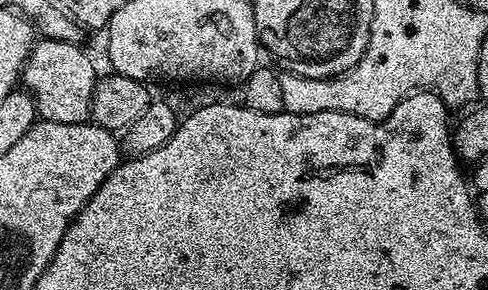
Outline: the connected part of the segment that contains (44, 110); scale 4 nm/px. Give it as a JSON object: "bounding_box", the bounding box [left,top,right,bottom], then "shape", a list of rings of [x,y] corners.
{"bounding_box":[19,37,99,124],"shape":[[[42,37],[34,41],[33,49],[29,51],[29,58],[19,78],[36,103],[36,113],[46,122],[79,124],[90,121],[93,90],[97,86],[99,71],[81,48],[75,42]]]}

